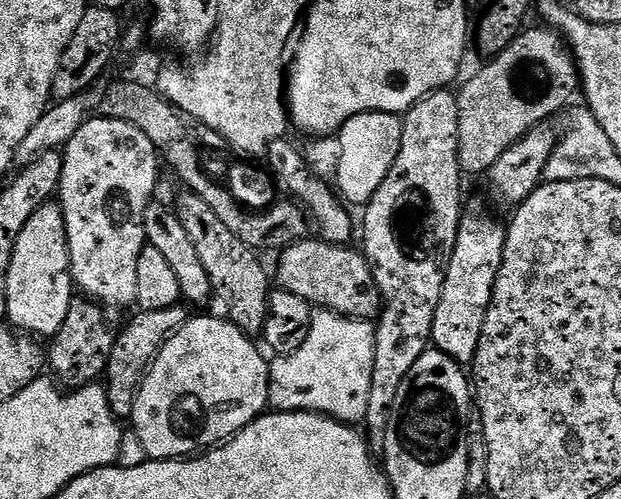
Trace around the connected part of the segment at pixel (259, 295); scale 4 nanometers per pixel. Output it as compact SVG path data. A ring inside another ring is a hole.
M191 191L181 194L174 202L176 214L182 227L186 227L186 235L190 235L190 243L194 243L194 251L198 251L198 259L202 259L202 267L206 267L206 275L210 275L215 296L221 297L228 308L227 320L233 321L246 334L263 334L268 319L270 288L268 273L260 262L261 254L242 243L199 195Z

